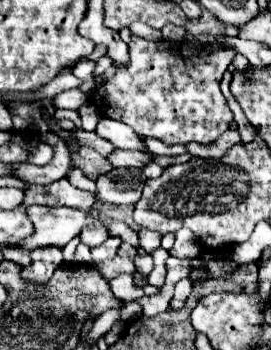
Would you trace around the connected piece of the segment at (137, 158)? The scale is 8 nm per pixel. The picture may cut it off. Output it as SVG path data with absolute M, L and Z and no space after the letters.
M115 151L109 159L109 163L113 167L137 167L143 169L147 163L151 163L151 157L147 157L145 153L139 151Z

